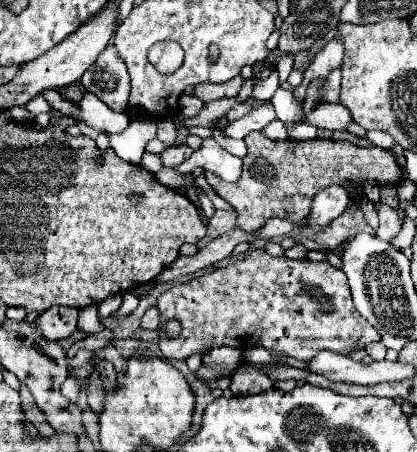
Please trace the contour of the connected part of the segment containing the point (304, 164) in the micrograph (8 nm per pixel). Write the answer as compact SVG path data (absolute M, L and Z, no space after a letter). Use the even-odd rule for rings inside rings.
M261 132L245 136L247 156L243 158L243 174L239 182L223 182L215 174L205 174L209 186L233 206L237 212L237 228L243 232L255 232L267 218L301 220L309 214L313 196L331 184L397 184L401 180L401 168L393 154L383 148L359 148L349 142L333 140L269 140ZM255 162L255 176L253 176Z

